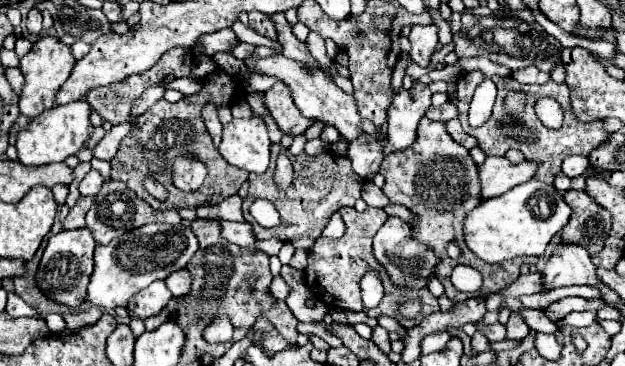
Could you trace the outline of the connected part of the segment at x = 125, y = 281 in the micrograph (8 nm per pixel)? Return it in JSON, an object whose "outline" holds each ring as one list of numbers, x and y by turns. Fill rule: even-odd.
{"outline":[[150,223,124,233,120,239,112,239,108,245,98,245,94,251,94,273,88,285,88,301,102,311,126,307,130,297,152,281,166,279,172,271,184,269,196,249,198,239,192,229,172,227,166,223]]}

